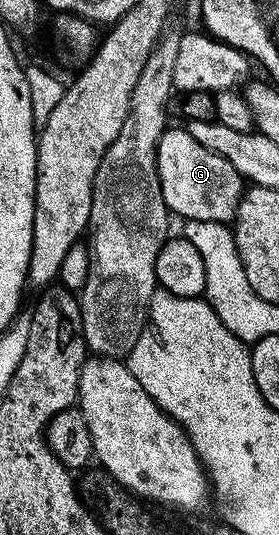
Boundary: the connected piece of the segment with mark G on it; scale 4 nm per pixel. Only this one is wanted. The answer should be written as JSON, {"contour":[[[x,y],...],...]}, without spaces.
{"contour":[[[172,126],[162,134],[158,142],[157,170],[161,192],[171,215],[178,217],[179,214],[182,220],[192,222],[229,223],[233,219],[238,201],[242,199],[244,179],[224,156],[216,156],[216,152],[195,140],[189,129],[176,130]]]}

